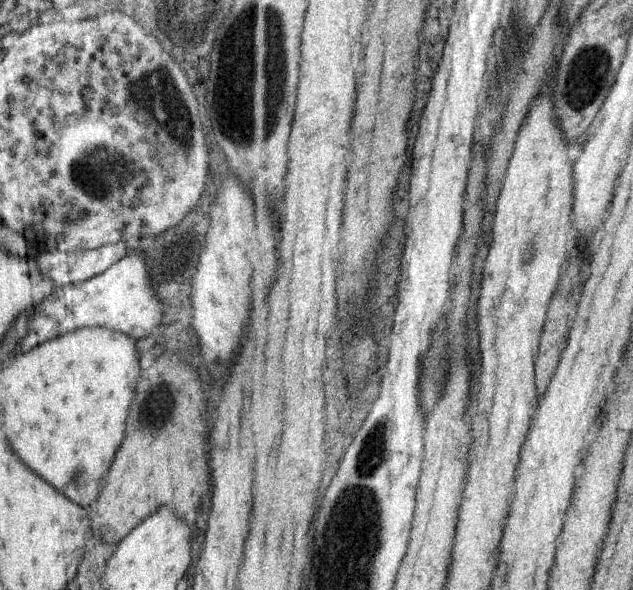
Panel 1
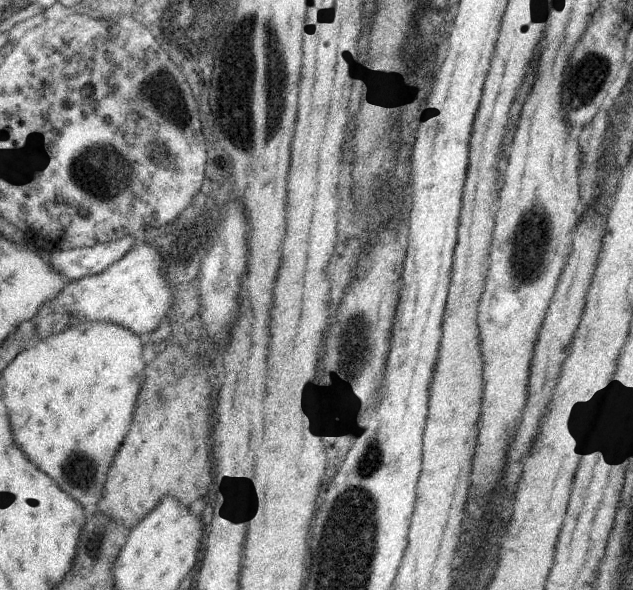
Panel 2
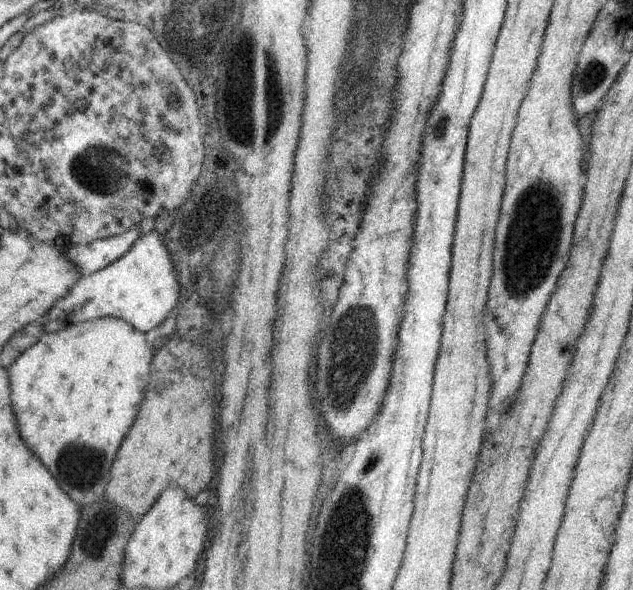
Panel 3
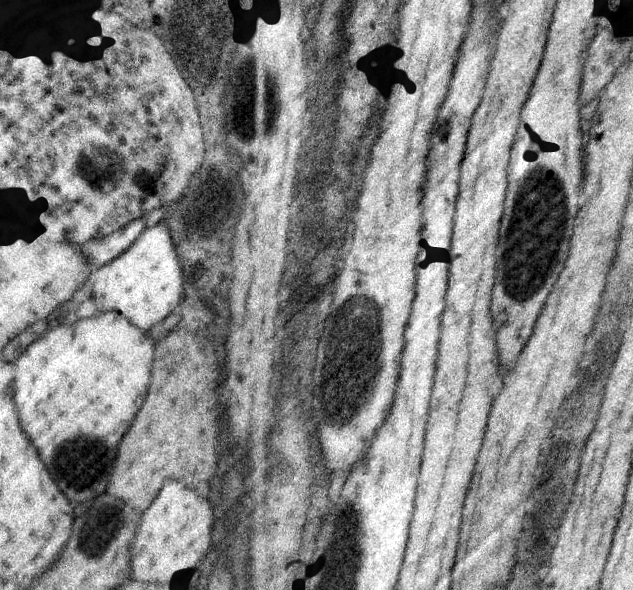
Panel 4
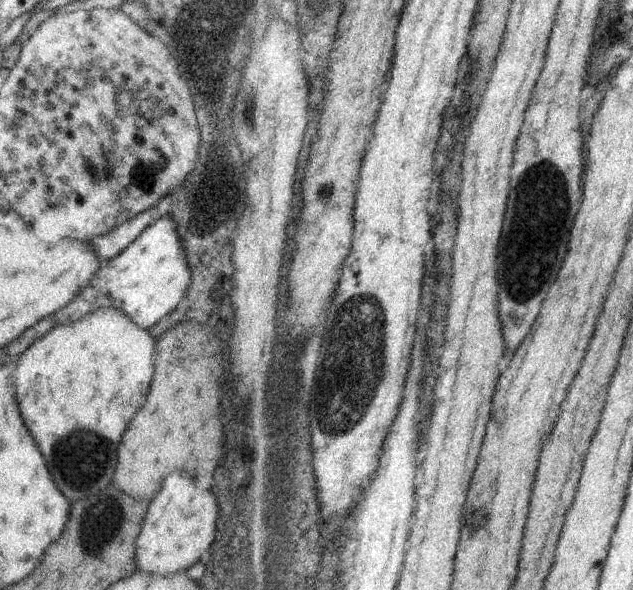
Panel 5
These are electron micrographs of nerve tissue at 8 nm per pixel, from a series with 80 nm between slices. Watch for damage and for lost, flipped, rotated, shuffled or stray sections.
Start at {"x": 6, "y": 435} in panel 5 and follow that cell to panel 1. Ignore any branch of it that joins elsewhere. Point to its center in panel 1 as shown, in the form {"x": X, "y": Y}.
{"x": 4, "y": 542}

